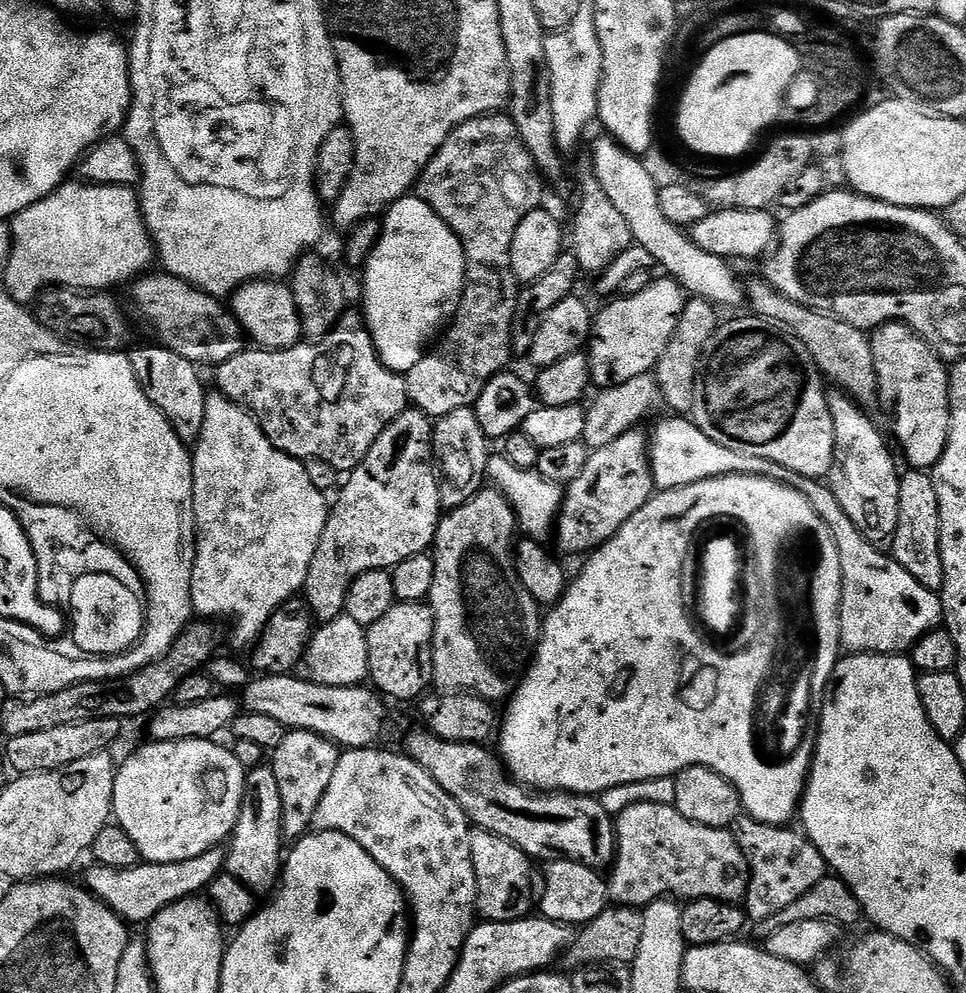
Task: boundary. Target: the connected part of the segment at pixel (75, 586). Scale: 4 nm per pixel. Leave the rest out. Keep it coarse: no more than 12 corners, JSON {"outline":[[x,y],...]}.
{"outline":[[112,570],[72,576],[56,600],[85,657],[144,634],[142,598]]}

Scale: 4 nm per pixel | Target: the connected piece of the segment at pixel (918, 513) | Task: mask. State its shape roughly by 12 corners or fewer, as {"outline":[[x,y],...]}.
{"outline":[[928,470],[900,477],[891,555],[944,586],[940,503]]}

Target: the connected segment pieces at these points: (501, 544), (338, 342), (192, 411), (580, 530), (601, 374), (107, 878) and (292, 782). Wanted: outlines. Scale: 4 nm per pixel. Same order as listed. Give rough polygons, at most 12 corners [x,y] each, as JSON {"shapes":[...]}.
{"shapes":[[[512,503],[441,515],[432,678],[493,702],[540,643]],[[363,311],[215,365],[301,462],[350,474],[410,407]],[[159,342],[127,353],[182,443],[206,426],[201,369]],[[640,430],[589,451],[554,525],[591,553],[654,495]],[[653,279],[595,313],[597,389],[652,372],[682,318],[679,281]],[[223,847],[186,862],[92,866],[82,884],[132,926],[199,897]],[[285,731],[270,767],[285,841],[309,835],[341,749]]]}

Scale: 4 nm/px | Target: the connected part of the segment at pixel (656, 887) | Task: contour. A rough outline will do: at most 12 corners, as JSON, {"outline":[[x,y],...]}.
{"outline":[[671,804],[615,817],[608,895],[743,901],[735,835]]}

